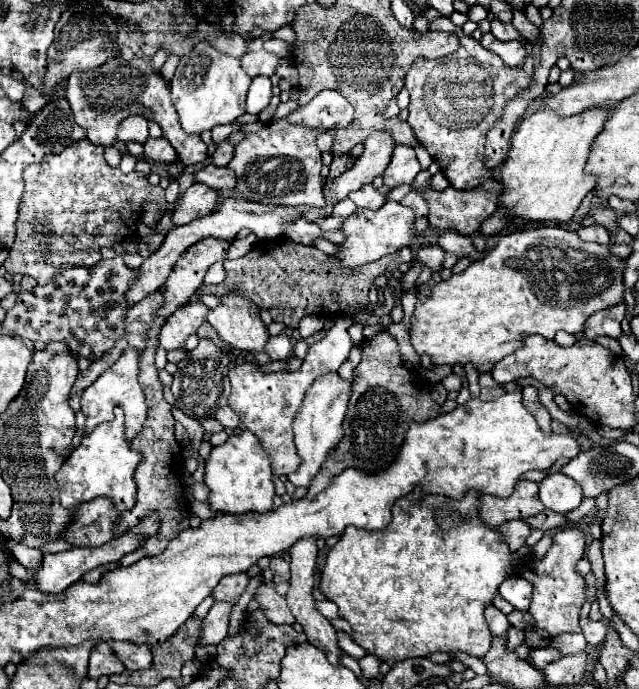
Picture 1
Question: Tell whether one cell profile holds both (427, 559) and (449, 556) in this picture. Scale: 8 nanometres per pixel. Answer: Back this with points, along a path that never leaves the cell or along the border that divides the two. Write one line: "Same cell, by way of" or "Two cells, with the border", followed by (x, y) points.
Same cell, by way of (440, 561)

